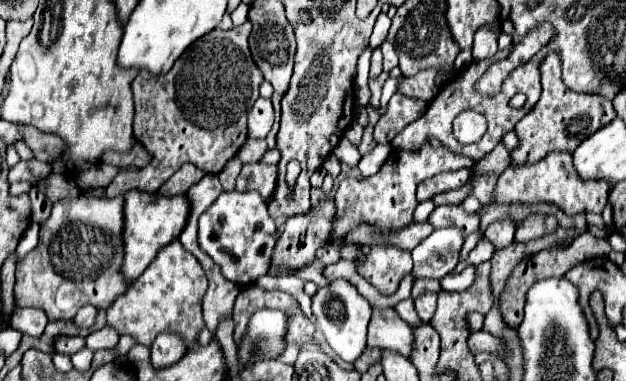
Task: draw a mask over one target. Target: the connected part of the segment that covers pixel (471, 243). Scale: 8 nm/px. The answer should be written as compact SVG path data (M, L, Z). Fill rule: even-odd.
M479 229L477 232L469 235L464 240L463 247L460 251L460 262L465 260L469 252L477 245L478 241L482 238L483 232Z

